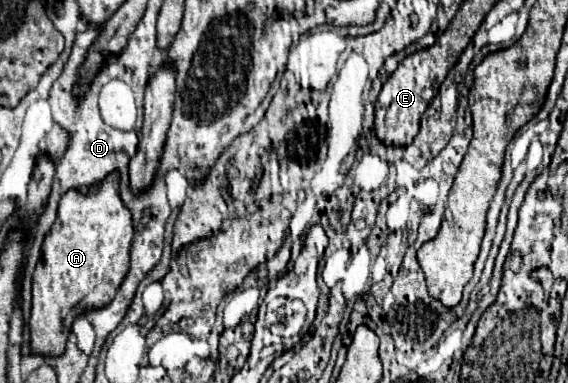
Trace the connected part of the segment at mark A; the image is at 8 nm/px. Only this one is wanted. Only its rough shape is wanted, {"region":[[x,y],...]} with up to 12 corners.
{"region":[[118,174],[62,196],[32,278],[32,354],[74,320],[130,268]]}

